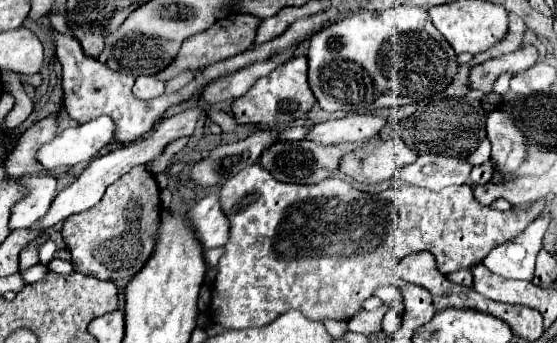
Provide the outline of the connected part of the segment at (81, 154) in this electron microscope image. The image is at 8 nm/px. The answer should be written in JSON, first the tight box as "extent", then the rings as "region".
{"extent":[38,115,114,169],"region":[[[106,115],[82,123],[72,129],[64,129],[48,145],[40,147],[38,161],[46,169],[60,165],[72,167],[96,157],[114,139],[114,121]]]}

